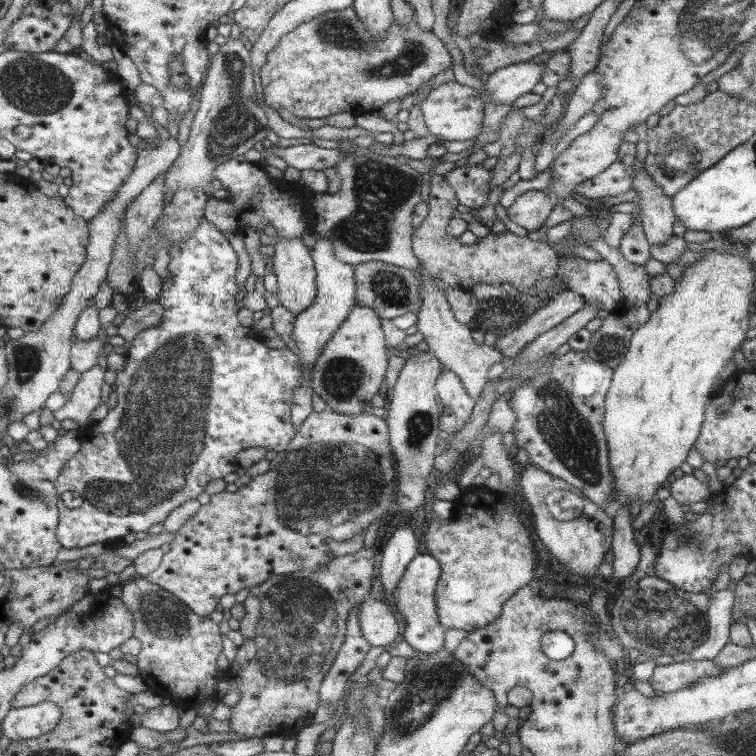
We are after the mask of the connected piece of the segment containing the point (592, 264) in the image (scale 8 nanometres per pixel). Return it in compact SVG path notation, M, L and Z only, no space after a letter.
M576 257L576 260L562 260L555 276L565 280L567 290L580 293L586 304L594 305L598 310L611 312L622 296L618 275L604 259L589 261Z

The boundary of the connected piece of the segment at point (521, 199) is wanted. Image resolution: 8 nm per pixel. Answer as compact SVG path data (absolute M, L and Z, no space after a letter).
M533 189L519 195L506 213L512 222L531 232L545 226L551 209L547 193Z

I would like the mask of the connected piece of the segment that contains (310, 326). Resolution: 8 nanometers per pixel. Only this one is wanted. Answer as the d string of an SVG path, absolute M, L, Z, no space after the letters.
M323 237L316 242L313 247L312 260L315 261L316 270L316 299L312 306L300 312L295 318L293 327L293 338L300 350L300 360L303 360L304 367L313 371L316 358L324 351L324 346L328 340L336 333L336 330L347 320L348 314L357 305L355 266L336 257L332 244Z

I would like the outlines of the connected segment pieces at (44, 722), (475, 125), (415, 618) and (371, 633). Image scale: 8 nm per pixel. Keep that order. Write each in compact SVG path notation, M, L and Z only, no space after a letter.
M52 703L14 708L3 721L4 736L12 741L38 738L56 728L61 711Z
M456 80L432 89L421 102L421 110L429 134L440 137L444 141L453 142L472 140L481 134L484 107L485 104L476 89L462 86Z
M431 554L416 555L406 568L400 580L395 597L395 605L400 614L406 619L406 641L420 656L430 656L443 650L446 630L439 622L438 605L435 602L435 591L439 586L440 564Z
M370 597L359 608L360 629L371 647L390 649L400 634L398 620L386 604Z

